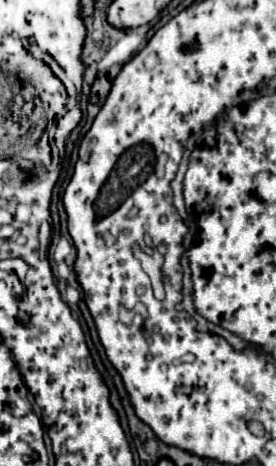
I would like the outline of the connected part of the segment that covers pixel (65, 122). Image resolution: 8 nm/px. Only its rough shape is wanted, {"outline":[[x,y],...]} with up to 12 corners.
{"outline":[[79,106],[57,122],[54,138],[60,157],[65,155],[65,141],[82,118]]}

